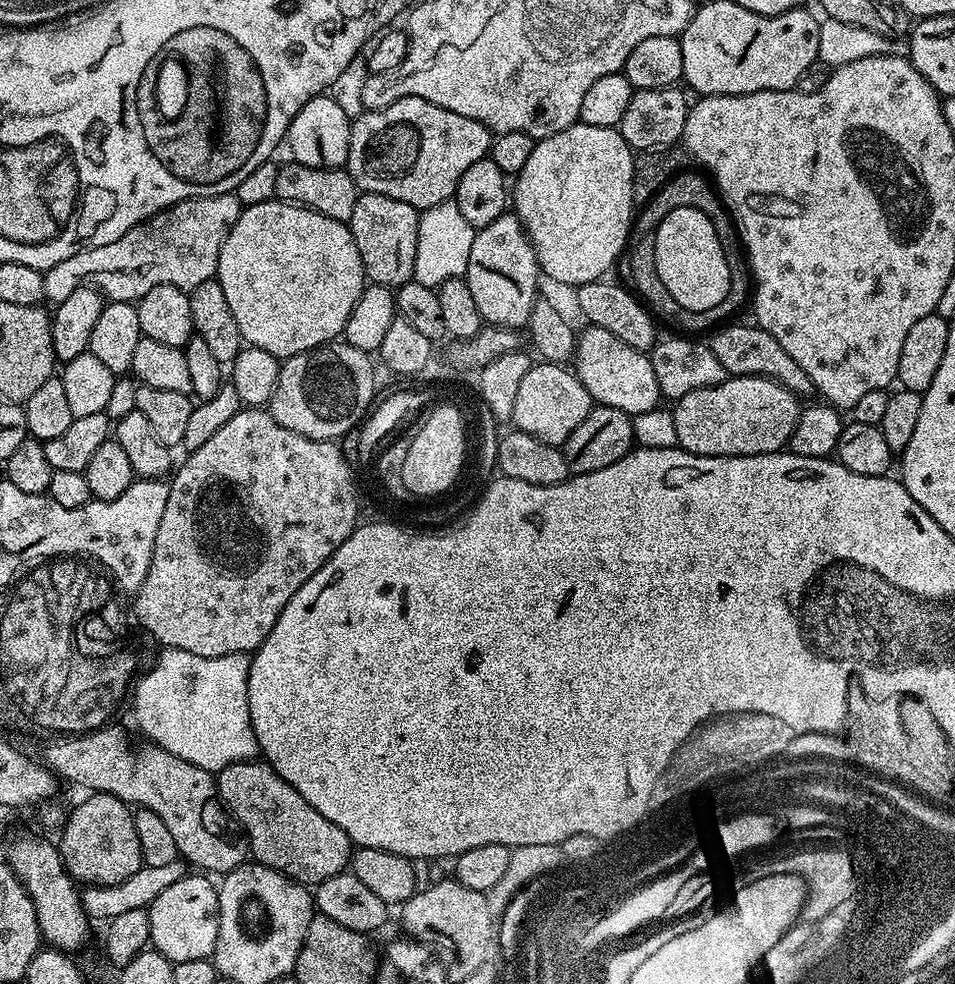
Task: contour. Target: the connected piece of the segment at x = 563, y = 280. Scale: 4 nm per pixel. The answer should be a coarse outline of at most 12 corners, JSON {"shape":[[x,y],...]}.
{"shape":[[577,122],[536,141],[510,200],[547,279],[630,244],[634,150]]}

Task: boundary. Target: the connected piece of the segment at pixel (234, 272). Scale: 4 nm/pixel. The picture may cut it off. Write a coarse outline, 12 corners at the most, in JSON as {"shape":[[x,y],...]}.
{"shape":[[247,205],[215,279],[245,345],[335,341],[366,283],[345,221]]}

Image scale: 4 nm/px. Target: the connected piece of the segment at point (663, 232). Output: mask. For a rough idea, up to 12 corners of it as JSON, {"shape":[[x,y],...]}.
{"shape":[[702,209],[670,211],[652,241],[678,306],[705,312],[734,277]]}

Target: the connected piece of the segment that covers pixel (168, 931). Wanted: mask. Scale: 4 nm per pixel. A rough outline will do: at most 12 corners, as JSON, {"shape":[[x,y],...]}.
{"shape":[[204,874],[148,905],[150,944],[171,960],[216,951],[220,893]]}

